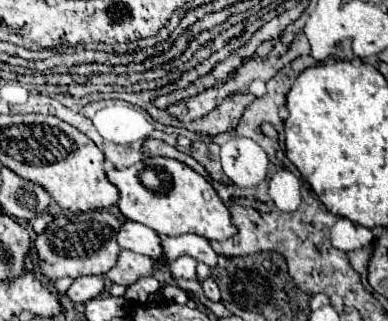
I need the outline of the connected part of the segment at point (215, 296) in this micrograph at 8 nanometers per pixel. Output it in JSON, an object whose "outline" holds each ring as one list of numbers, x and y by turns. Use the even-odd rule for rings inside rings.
{"outline":[[209,277,209,279,205,279,203,283,201,283,201,287,203,287,203,293,205,293,205,297,209,299,209,301,221,301,221,295,219,295,219,287,217,287,217,283]]}

